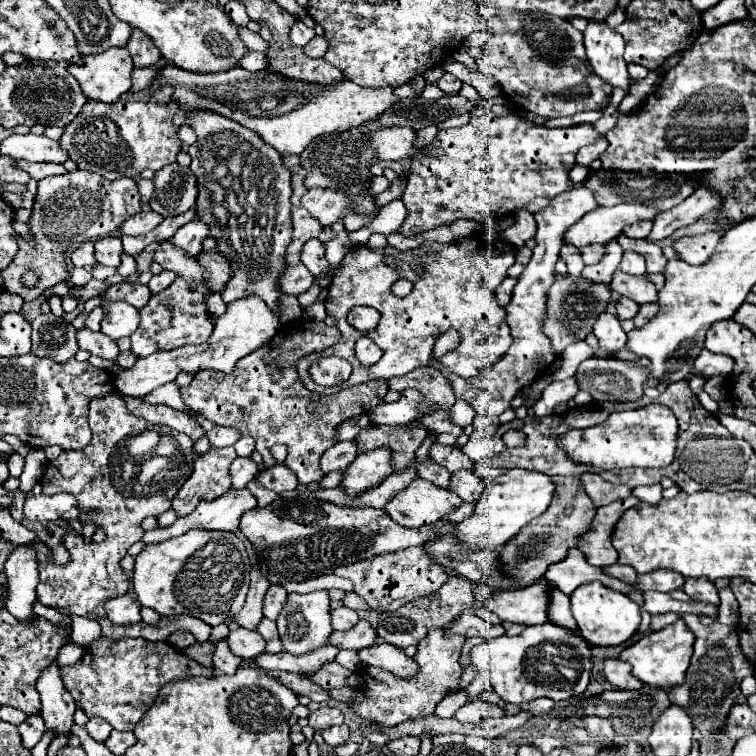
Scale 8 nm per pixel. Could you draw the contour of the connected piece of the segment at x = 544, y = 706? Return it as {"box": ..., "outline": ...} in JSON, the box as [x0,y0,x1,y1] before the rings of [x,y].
{"box":[521,699,555,715],"outline":[[[535,699],[535,701],[531,701],[531,703],[523,703],[521,709],[539,715],[539,713],[547,713],[547,711],[551,711],[553,705],[555,705],[555,701],[551,701],[551,699]]]}

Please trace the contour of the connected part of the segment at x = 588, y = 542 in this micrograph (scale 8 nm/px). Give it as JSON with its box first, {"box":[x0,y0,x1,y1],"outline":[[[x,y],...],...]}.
{"box":[579,495,639,567],"outline":[[[631,495],[627,499],[617,499],[605,507],[597,509],[589,535],[585,535],[585,539],[581,539],[581,543],[579,543],[579,551],[589,559],[589,563],[593,563],[597,567],[617,563],[617,551],[611,545],[613,529],[615,529],[619,517],[623,515],[623,511],[627,511],[629,507],[633,507],[637,503],[639,503],[639,499]]]}

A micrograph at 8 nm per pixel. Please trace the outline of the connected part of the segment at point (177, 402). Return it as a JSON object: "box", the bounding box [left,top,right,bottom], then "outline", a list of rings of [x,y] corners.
{"box":[145,383,191,413],"outline":[[[167,383],[167,385],[163,385],[163,387],[157,387],[153,393],[149,393],[147,397],[145,397],[145,401],[147,403],[151,403],[151,405],[167,405],[167,407],[171,407],[171,409],[175,409],[175,411],[181,411],[181,413],[187,413],[187,411],[191,411],[183,401],[181,401],[181,391],[179,391],[179,385],[177,383]]]}

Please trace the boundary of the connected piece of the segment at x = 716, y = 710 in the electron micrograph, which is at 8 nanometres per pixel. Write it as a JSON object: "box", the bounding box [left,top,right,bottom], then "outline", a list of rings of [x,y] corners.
{"box":[669,615,755,735],"outline":[[[683,615],[683,621],[697,637],[695,653],[687,671],[687,681],[683,685],[669,689],[669,701],[685,707],[693,717],[693,725],[703,735],[707,735],[719,731],[721,723],[725,723],[725,715],[729,713],[729,707],[733,707],[737,695],[741,693],[739,689],[741,679],[755,675],[755,669],[741,651],[739,635],[735,627],[721,625],[719,621],[711,625],[703,625],[697,615]]]}

